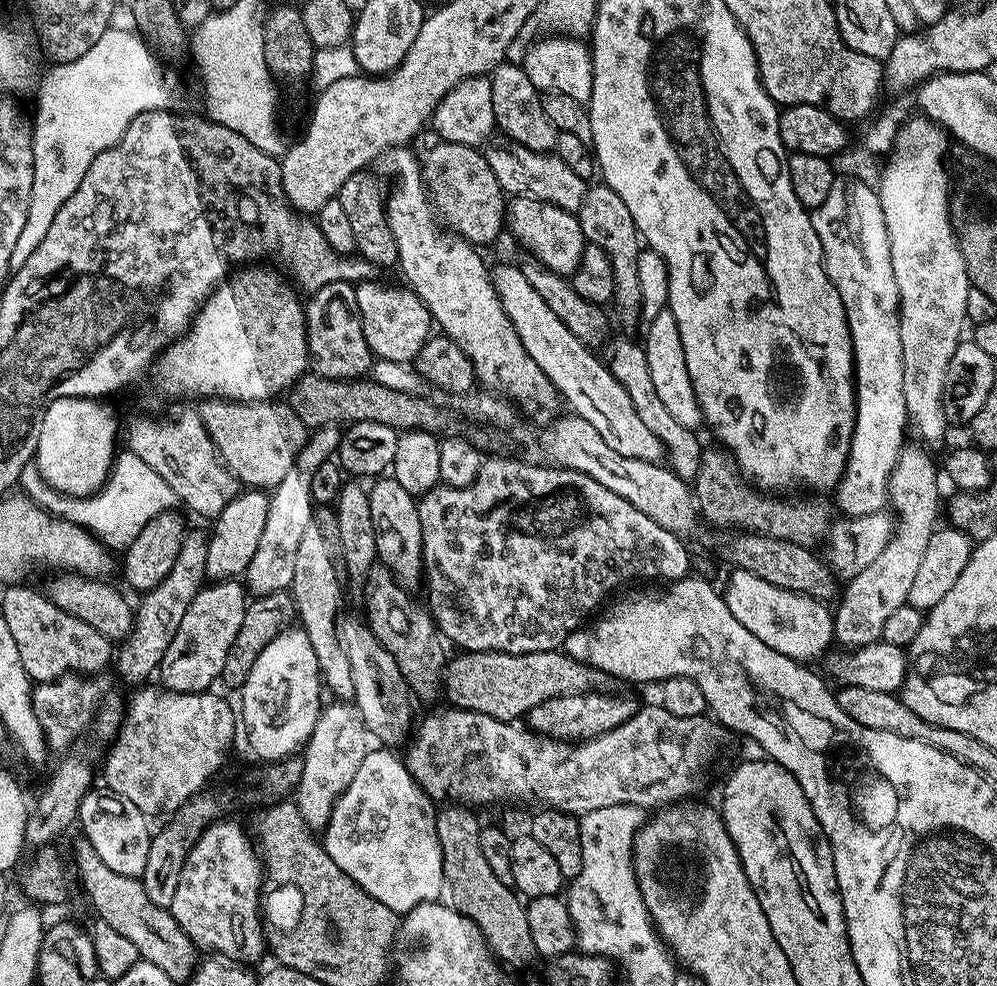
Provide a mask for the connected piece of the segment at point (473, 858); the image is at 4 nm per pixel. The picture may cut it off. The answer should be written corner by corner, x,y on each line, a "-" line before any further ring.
444,807
436,814
436,829
442,846
440,900
446,907
470,918
480,927
480,932
488,943
488,949
501,965
512,969
530,963
536,956
536,947
534,938
530,938
530,922
525,901
490,871
490,865
482,855
482,848
478,846
481,821
476,821
476,816
472,813
475,811
471,807

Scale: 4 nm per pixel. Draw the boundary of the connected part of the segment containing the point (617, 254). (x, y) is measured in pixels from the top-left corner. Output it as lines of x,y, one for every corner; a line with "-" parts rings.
598,182
598,185
591,185
585,194
582,206
577,212
579,225
582,227
584,239
587,243
594,244
607,254
610,258
611,269
614,270
615,294
612,299
613,306
621,314
620,320
630,326
634,320
630,313
636,313
641,309
641,287
638,281
637,260
642,251
642,238
637,230
634,218
626,207
626,202
610,190
607,184

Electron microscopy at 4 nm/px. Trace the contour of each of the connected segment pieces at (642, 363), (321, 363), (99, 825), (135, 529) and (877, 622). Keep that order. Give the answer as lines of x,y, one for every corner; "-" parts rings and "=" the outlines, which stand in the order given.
632,340
618,341
613,346
612,353
606,356
606,363
614,374
614,378
618,378
618,382
622,382
622,386
626,386
626,390
638,410
638,418
642,418
642,422
646,422
646,426
663,442
666,449
666,460
671,470
684,480
695,481
700,465
702,444
696,441
697,433
695,431
682,426
666,410
665,406
662,406
662,401
658,398
657,391
654,390
653,379
650,378
650,369
647,366
643,343
636,342
635,344
=
346,280
330,282
318,291
311,293
307,299
308,304
306,300
303,305
304,327
308,329
308,347
315,350
310,356
310,364
315,375
325,376
331,380
358,380
367,377
374,363
374,357
368,351
366,338
362,334
362,322
353,307
356,302
356,284
=
89,790
80,803
78,824
84,827
83,839
91,842
98,858
102,858
102,862
106,862
114,874
140,878
146,869
146,856
153,838
153,833
148,832
149,817
138,810
134,802
122,798
117,792
96,791
=
127,450
121,451
115,457
104,487
91,496
69,498
55,492
41,480
40,473
32,466
20,475
20,484
25,488
23,491
41,508
53,514
63,514
73,524
87,528
101,544
112,550
127,549
134,538
138,538
142,526
146,526
156,516
165,515
169,511
168,500
172,496
170,486
166,486
166,482
162,482
162,478
158,478
158,474
154,474
154,470
150,470
150,466
142,462
142,458
=
909,443
901,450
900,461
894,466
892,477
888,480
890,508
898,519
892,540
870,566
853,580
847,581
840,596
840,605
834,608
834,636
839,643
841,640
843,647
855,650
883,639
887,620
898,608
908,603
910,585
918,574
922,554
926,554
928,539
937,527
940,488
936,485
936,468
931,458
919,448
921,445
916,444

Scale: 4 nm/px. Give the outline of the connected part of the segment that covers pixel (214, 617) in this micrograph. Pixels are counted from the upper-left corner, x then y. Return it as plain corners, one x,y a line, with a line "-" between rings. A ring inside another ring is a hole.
236,578
208,582
201,587
194,602
190,602
190,610
186,610
182,618
182,626
178,626
178,634
174,634
174,642
170,642
160,660
158,676
164,679
165,689
177,694
206,692
215,680
223,677
226,654
230,654
230,646
234,646
234,638
238,638
242,626
246,607
244,596
245,585

